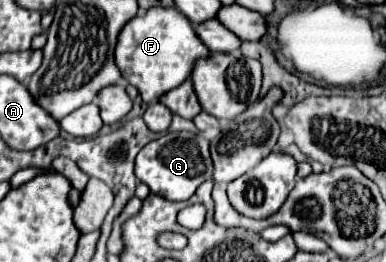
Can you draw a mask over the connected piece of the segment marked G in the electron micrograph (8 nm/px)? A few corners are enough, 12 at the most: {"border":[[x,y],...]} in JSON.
{"border":[[164,133],[136,157],[138,181],[186,201],[212,177],[200,133]]}

